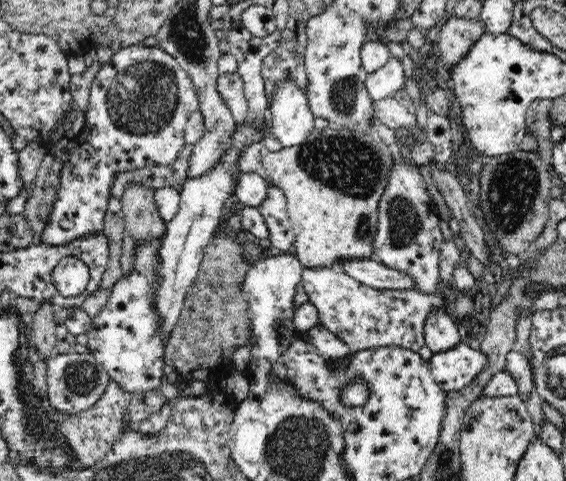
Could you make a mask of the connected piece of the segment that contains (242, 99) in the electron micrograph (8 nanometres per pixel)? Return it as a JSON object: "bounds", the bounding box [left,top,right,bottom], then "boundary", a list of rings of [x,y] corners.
{"bounds":[216,71,247,123],"boundary":[[[237,71],[236,73],[218,75],[216,77],[216,90],[228,106],[228,110],[232,112],[236,123],[242,123],[244,119],[247,119],[247,99],[242,78]]]}

